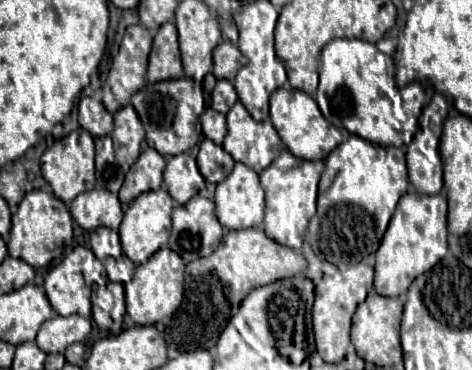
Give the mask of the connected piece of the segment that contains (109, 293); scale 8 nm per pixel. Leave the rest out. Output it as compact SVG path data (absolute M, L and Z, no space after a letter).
M109 279L104 288L97 285L92 286L93 319L95 319L99 329L111 331L113 335L123 331L123 317L125 317L124 284Z

